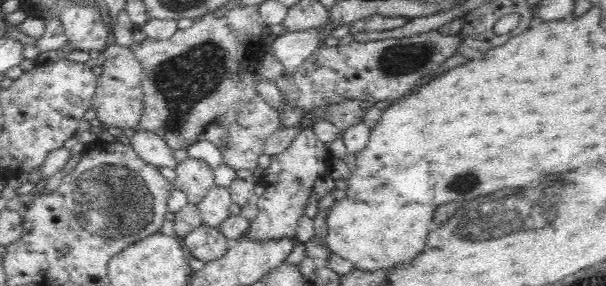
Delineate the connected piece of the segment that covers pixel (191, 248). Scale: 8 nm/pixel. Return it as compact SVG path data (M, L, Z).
M200 225L184 237L186 251L191 257L209 262L222 257L229 249L231 242L222 235L218 228Z

